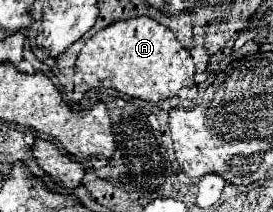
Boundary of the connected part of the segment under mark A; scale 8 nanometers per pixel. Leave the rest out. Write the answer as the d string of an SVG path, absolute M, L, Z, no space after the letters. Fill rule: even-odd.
M148 16L114 22L90 38L76 60L74 84L76 102L80 102L86 92L94 88L114 88L130 98L148 102L158 102L172 96L186 100L198 98L194 82L194 60L190 52L180 46L180 42L166 26Z

